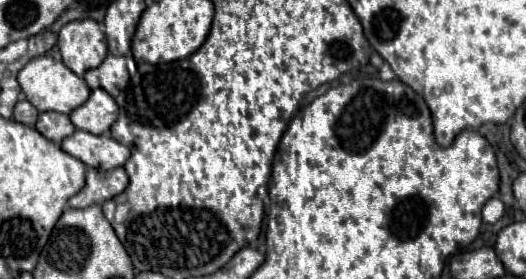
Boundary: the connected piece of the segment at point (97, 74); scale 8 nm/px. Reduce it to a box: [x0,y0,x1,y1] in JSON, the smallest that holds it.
[84,55,136,97]

